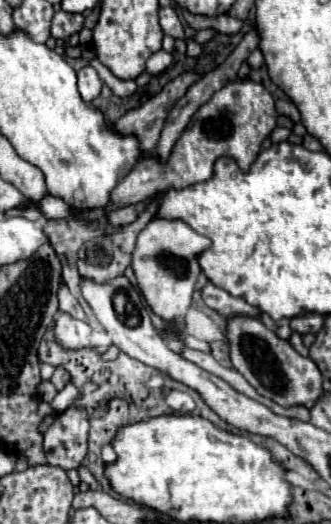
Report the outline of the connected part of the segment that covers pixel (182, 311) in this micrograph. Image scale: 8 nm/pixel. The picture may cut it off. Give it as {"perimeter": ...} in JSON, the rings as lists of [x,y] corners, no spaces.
{"perimeter":[[[152,219],[138,235],[136,249],[132,253],[132,269],[138,279],[138,287],[156,315],[166,321],[174,321],[184,327],[186,311],[192,301],[192,293],[202,273],[198,257],[210,247],[210,239],[190,229],[180,219]]]}

